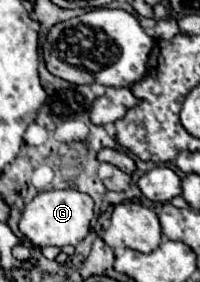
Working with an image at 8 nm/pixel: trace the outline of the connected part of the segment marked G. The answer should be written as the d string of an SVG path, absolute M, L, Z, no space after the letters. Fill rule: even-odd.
M49 190L39 192L23 210L19 220L19 230L37 246L77 246L89 232L89 222L93 218L93 200L89 194L79 190Z

